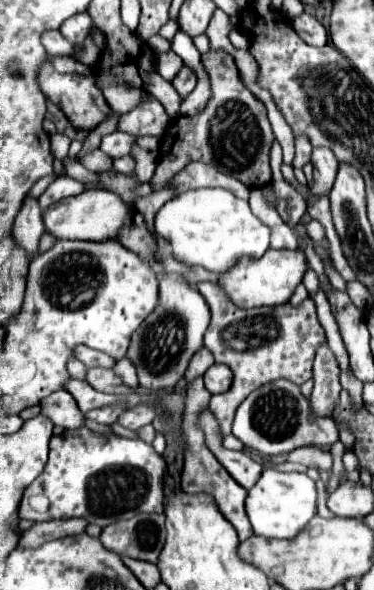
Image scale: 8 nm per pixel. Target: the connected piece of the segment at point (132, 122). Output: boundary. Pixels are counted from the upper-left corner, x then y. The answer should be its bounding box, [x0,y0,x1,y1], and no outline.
[117,95,169,137]

